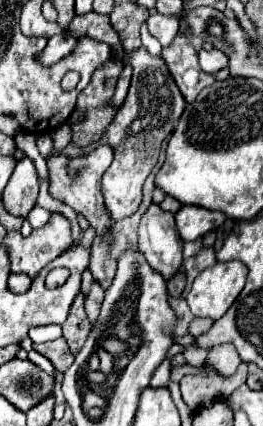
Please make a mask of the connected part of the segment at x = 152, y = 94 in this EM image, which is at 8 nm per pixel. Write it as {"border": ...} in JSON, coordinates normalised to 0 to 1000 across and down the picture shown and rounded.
{"border":[[[536,108],[536,117],[521,117],[521,127],[506,127],[498,146],[506,146],[506,183],[498,183],[490,221],[483,221],[475,239],[445,254],[422,291],[399,300],[384,324],[361,338],[338,338],[316,347],[262,333],[240,352],[240,362],[308,366],[308,362],[354,357],[361,347],[376,347],[392,338],[414,338],[430,347],[430,357],[437,357],[430,385],[407,394],[407,404],[392,413],[392,460],[399,460],[399,479],[407,479],[407,493],[422,498],[430,516],[468,516],[521,498],[536,465],[544,465],[544,455],[536,455],[544,427],[605,371],[612,333],[627,329],[627,319],[643,319],[658,310],[658,300],[703,254],[703,230],[681,216],[650,169],[635,164],[635,150],[612,131],[574,131]]]}

